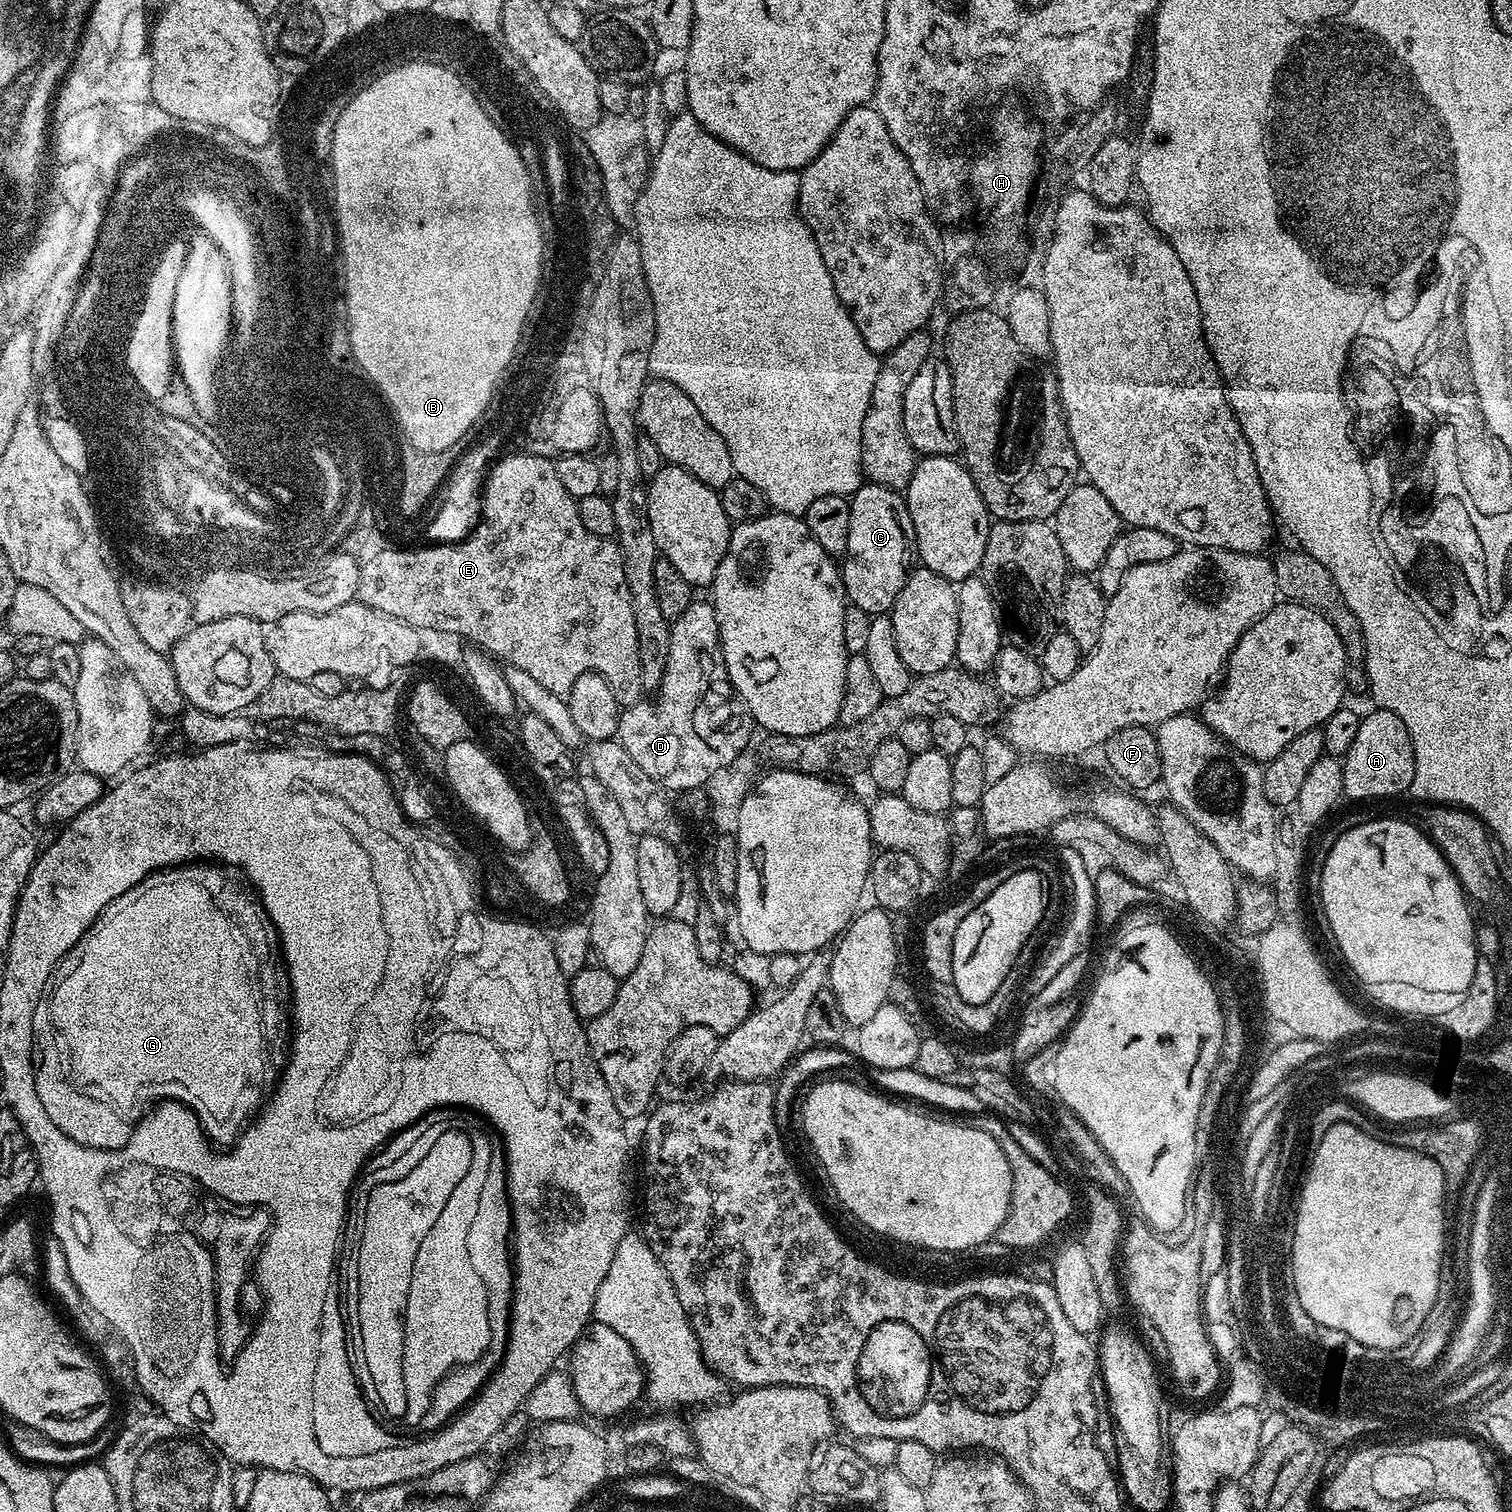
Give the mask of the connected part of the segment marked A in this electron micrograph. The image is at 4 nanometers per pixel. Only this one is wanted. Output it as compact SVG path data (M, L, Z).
M1373 707L1372 712L1364 712L1360 718L1358 734L1350 750L1343 756L1344 795L1352 800L1384 800L1387 796L1396 796L1399 792L1407 793L1414 782L1414 746L1406 730L1406 722L1385 708Z

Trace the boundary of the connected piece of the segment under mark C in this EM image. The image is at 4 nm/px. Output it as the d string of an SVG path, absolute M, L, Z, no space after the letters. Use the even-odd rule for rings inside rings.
M869 482L861 483L860 489L850 497L848 551L842 557L842 579L850 603L866 610L871 617L891 613L898 594L902 594L902 586L906 586L908 577L913 571L916 555L916 535L907 499L892 488L884 488L882 485Z

